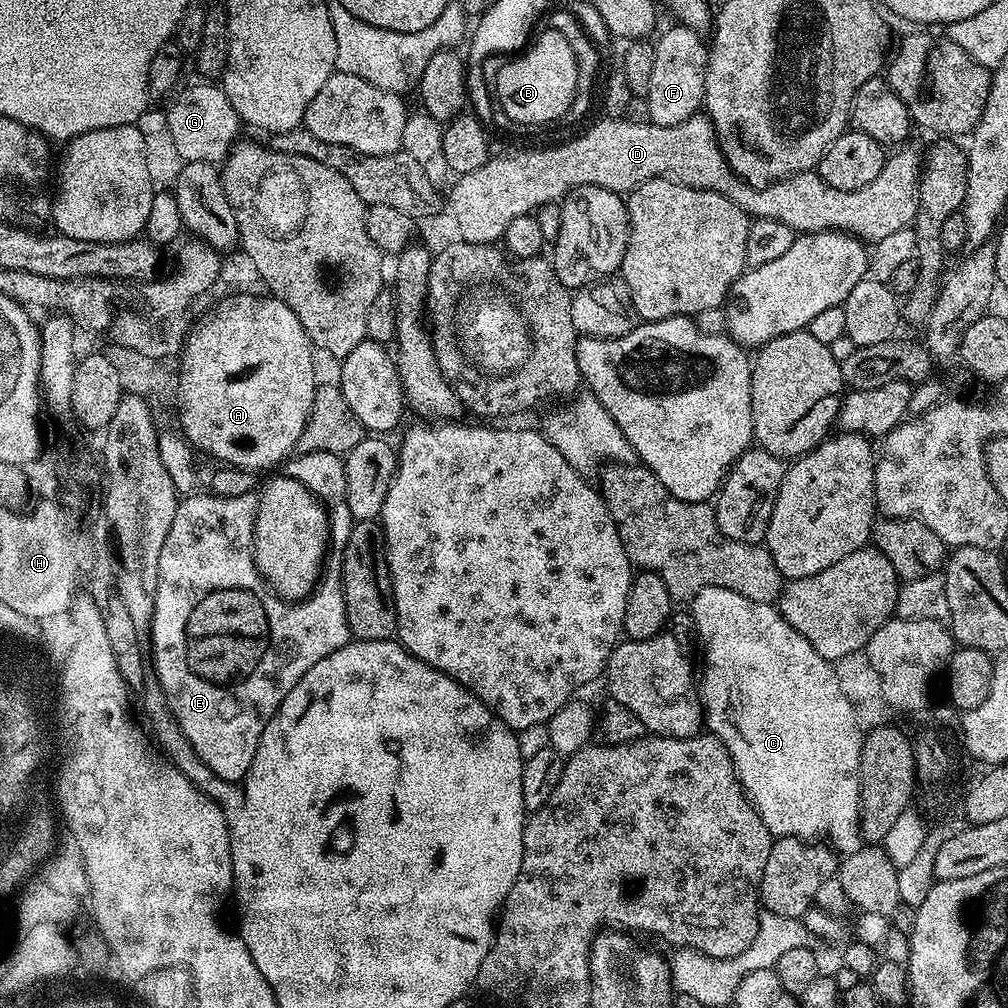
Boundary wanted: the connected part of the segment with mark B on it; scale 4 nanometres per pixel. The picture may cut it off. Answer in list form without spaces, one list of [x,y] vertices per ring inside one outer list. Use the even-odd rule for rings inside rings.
[[[545,27],[543,31],[540,37],[536,36],[519,54],[505,59],[502,70],[497,74],[495,99],[516,126],[563,121],[566,110],[570,110],[576,96],[578,66],[574,62],[570,45],[553,28]]]

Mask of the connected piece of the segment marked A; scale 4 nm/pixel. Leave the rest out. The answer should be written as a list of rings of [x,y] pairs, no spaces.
[[[238,293],[228,295],[219,301],[217,308],[212,308],[203,313],[193,324],[188,333],[188,339],[184,341],[184,347],[178,357],[178,382],[180,378],[180,393],[176,400],[180,403],[180,428],[185,440],[192,445],[197,453],[205,452],[208,456],[220,460],[221,465],[229,468],[240,468],[253,474],[260,474],[263,468],[272,468],[275,464],[283,465],[289,459],[290,453],[295,449],[299,435],[306,426],[307,416],[310,414],[311,403],[318,385],[318,365],[312,361],[314,345],[308,331],[298,322],[294,310],[286,306],[282,301],[271,294],[251,296],[250,294]]]

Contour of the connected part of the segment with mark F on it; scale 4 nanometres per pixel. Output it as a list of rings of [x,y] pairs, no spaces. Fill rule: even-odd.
[[[668,28],[654,44],[654,71],[647,94],[650,121],[658,126],[678,126],[701,111],[708,69],[705,41],[692,28]]]

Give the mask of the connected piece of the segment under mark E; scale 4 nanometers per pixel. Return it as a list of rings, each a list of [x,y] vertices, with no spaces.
[[[326,452],[296,454],[287,461],[286,474],[290,479],[296,479],[302,486],[308,488],[324,505],[328,514],[330,547],[327,549],[322,575],[316,587],[303,600],[295,602],[284,600],[283,597],[273,592],[256,568],[252,553],[252,535],[255,532],[255,516],[259,508],[260,497],[255,491],[239,494],[238,497],[213,494],[206,494],[206,496],[185,495],[176,505],[174,522],[170,525],[170,534],[166,534],[166,542],[162,542],[162,558],[158,558],[158,594],[154,598],[150,660],[168,699],[170,710],[174,714],[178,726],[182,726],[182,734],[186,734],[186,738],[190,738],[190,746],[194,746],[198,758],[202,758],[202,762],[206,762],[206,766],[210,766],[210,770],[214,770],[214,774],[218,774],[218,778],[229,782],[243,781],[246,770],[250,770],[250,762],[254,762],[254,750],[258,750],[258,738],[262,738],[262,730],[266,730],[266,722],[270,722],[270,718],[274,718],[278,706],[282,706],[282,698],[286,698],[286,694],[290,694],[290,690],[294,690],[298,678],[302,678],[302,674],[306,674],[306,670],[310,670],[310,666],[314,666],[314,662],[322,662],[322,658],[326,658],[326,654],[334,654],[334,650],[342,650],[342,646],[346,646],[350,639],[346,622],[346,602],[342,594],[342,558],[346,550],[346,542],[350,542],[350,530],[354,521],[350,514],[350,506],[346,502],[344,456]]]

